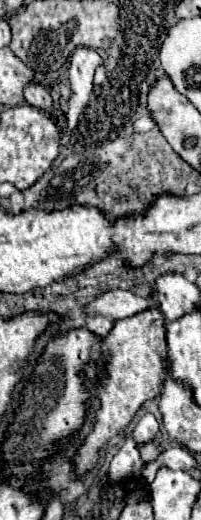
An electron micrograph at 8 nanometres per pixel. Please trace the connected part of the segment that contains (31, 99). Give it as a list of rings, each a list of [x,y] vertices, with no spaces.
[[[40,84],[26,86],[24,96],[26,96],[26,102],[30,106],[34,106],[34,108],[40,108],[40,110],[50,110],[52,108],[52,96],[50,96],[50,92],[44,86],[40,86]]]

